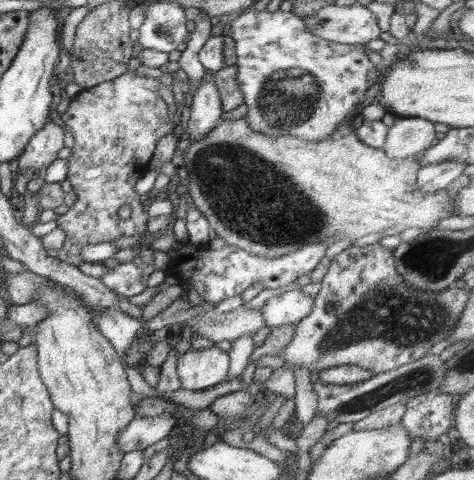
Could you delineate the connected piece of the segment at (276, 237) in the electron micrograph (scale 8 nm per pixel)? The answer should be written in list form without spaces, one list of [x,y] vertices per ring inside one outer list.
[[[412,35],[404,41],[390,40],[386,38],[386,44],[379,51],[382,57],[382,62],[377,65],[379,75],[377,81],[367,89],[361,103],[359,103],[357,109],[343,125],[339,126],[329,138],[321,140],[319,142],[311,142],[297,138],[291,134],[285,134],[281,136],[268,136],[261,132],[251,130],[249,122],[244,118],[235,120],[221,120],[213,130],[209,133],[193,140],[187,147],[187,152],[183,154],[184,166],[190,174],[191,181],[188,187],[184,190],[190,203],[194,204],[203,216],[208,220],[210,227],[215,230],[215,233],[220,239],[223,239],[227,245],[233,245],[239,247],[244,251],[247,251],[250,255],[257,255],[258,257],[265,257],[266,259],[274,259],[279,255],[285,255],[291,251],[296,251],[305,245],[311,245],[313,243],[328,243],[328,246],[335,242],[349,238],[349,240],[355,241],[363,236],[374,233],[383,233],[385,237],[398,236],[408,228],[427,228],[428,230],[439,228],[439,220],[443,218],[449,218],[453,216],[452,204],[450,203],[449,191],[442,190],[439,192],[417,192],[416,186],[416,173],[419,171],[419,163],[414,156],[406,158],[391,158],[387,155],[387,152],[378,150],[365,145],[363,140],[359,139],[359,136],[353,130],[353,120],[357,115],[361,114],[362,110],[377,101],[379,85],[381,85],[381,79],[385,76],[387,69],[398,60],[398,55],[401,54],[399,49],[399,42],[409,42],[412,40]]]

